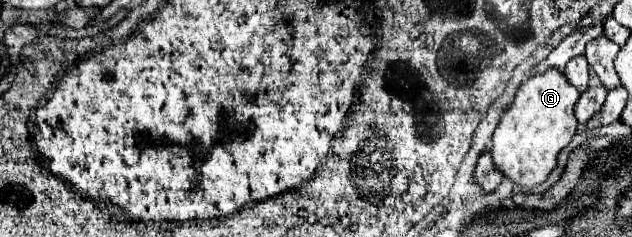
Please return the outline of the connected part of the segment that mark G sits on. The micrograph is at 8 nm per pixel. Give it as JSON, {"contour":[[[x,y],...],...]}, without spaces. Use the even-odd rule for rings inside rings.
{"contour":[[[552,67],[544,73],[532,75],[528,81],[520,83],[512,103],[504,109],[500,123],[492,139],[492,157],[496,167],[502,169],[518,185],[530,189],[542,183],[548,173],[556,167],[556,157],[564,149],[578,129],[574,117],[574,105],[580,91],[568,83],[564,71]]]}

